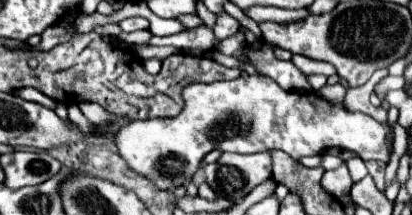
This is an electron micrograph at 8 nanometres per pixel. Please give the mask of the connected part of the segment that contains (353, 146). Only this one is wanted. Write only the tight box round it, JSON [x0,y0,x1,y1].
[114,75,392,191]

